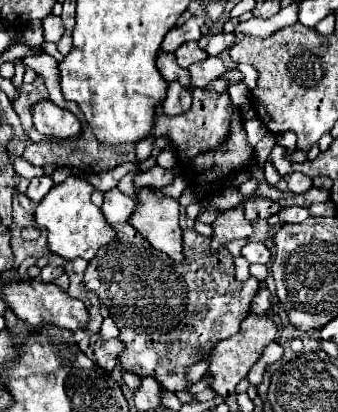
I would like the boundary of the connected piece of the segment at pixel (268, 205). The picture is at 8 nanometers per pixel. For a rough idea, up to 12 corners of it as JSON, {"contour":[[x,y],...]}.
{"contour":[[264,196],[250,198],[240,206],[250,222],[278,214],[282,208]]}

